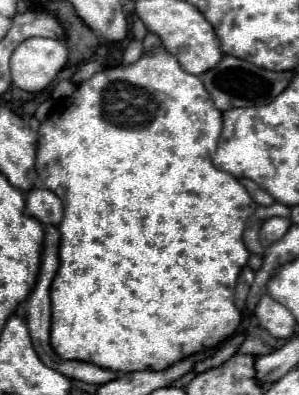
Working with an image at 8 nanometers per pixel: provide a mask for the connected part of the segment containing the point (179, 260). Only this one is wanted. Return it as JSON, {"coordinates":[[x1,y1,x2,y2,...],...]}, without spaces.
{"coordinates":[[147,35,145,41,145,55,131,63,131,65,125,65,125,67,109,67,101,73,95,73,91,79,83,81,74,93,67,98,61,99,61,102,65,102,64,106,59,106,57,109,64,108,59,113,51,113,49,119,45,119,41,122,39,127,39,143,37,143,37,159,35,159,35,167,37,167,37,177,39,177,39,183,51,191,57,193,57,197,63,201,63,219,61,219,61,225,59,225,59,233,61,233,61,243,59,243,59,261,61,261,61,267,53,279,53,285,51,285,51,311,53,311,53,323,51,323,51,347,55,349,55,353,61,357,61,359,77,359,77,361,85,361,85,363,93,363,97,367,103,367,103,369,111,369,115,373,133,373,133,371,165,371,167,367,171,367,173,363,177,361,183,361,191,355,197,355,197,353,203,353,205,349,213,349,213,347,219,347,221,343,225,343,229,337,235,335,239,323,241,323,241,311,235,307,235,285,237,285,237,277,241,273,241,269,247,265,249,261,249,251,243,243,243,229,245,229,245,223,247,219,255,213,257,205,253,203,253,199,249,197,249,193,245,191,245,187,235,179,231,177,229,173,223,173,219,171,213,163,211,163,211,153,217,149,217,139,221,135,221,127,223,127,223,119,221,119,221,111,215,109,215,103,211,101,209,93,203,89,203,83,197,75,191,75,187,71,181,69,179,61,167,53,159,41,157,35]]}

